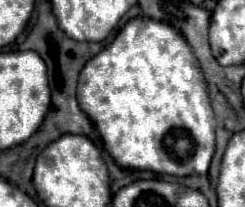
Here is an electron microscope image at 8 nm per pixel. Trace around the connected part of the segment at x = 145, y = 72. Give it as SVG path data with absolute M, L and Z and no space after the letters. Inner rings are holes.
M147 16L129 20L115 40L81 70L77 100L81 110L97 126L105 150L119 166L169 176L207 174L215 152L215 118L207 94L207 82L191 46L173 26Z

